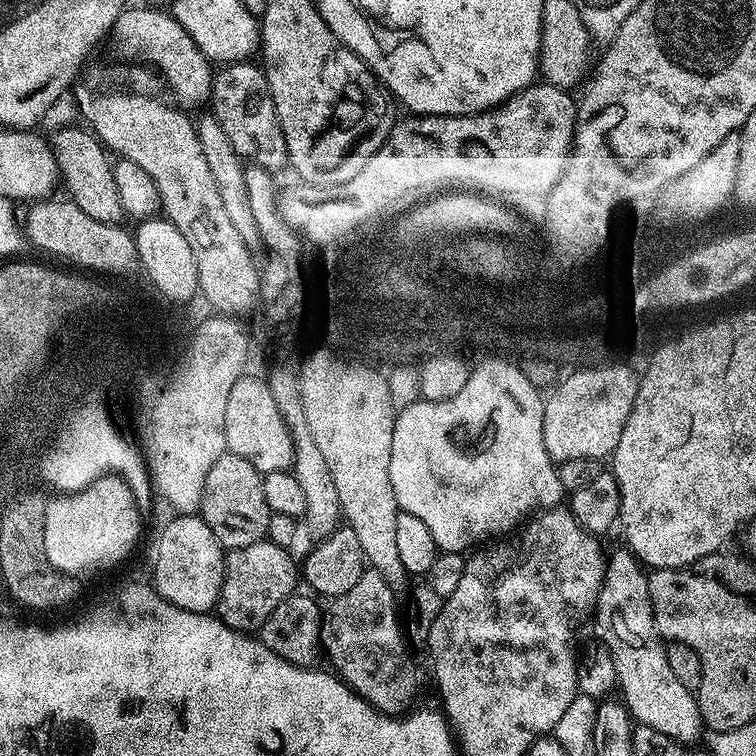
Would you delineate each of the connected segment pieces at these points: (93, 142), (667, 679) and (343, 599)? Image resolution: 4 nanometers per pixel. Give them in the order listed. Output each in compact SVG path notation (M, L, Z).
M87 127L84 128L60 128L50 136L62 184L68 187L68 192L72 195L69 196L71 203L76 204L82 214L90 214L90 218L98 222L120 224L125 219L125 214L122 198L118 198L118 186L114 182L113 161L108 161L109 153L104 145Z
M631 551L616 552L607 559L604 584L596 600L594 616L599 641L612 651L622 703L636 724L645 724L680 744L695 745L705 731L693 689L682 686L666 660L666 644L652 621L648 577Z
M365 570L351 590L335 597L329 603L332 605L326 608L322 620L322 644L326 656L332 659L331 667L357 696L377 712L400 718L411 709L408 707L415 702L420 684L416 681L416 664L400 633L396 596L392 592L395 592L393 585L388 584L382 574Z

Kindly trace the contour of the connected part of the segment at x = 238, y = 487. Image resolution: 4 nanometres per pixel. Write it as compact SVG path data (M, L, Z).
M225 451L224 456L214 462L212 476L209 477L208 493L199 506L199 515L214 530L218 542L231 550L250 546L265 539L270 526L272 511L266 506L266 494L262 494L264 477L246 458Z

